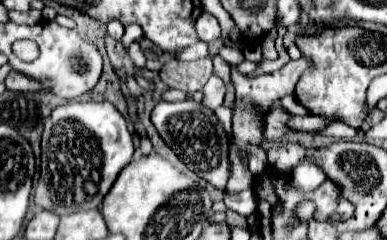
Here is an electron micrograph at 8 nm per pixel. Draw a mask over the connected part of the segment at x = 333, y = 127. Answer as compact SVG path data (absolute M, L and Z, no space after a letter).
M333 121L329 123L327 127L323 127L321 131L315 131L315 135L327 135L327 137L333 137L333 139L345 139L345 141L353 141L357 137L357 131L345 123L339 123L339 121Z

